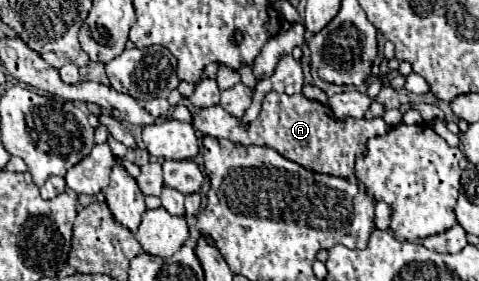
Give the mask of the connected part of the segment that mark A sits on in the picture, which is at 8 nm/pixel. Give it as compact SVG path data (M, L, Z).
M276 91L266 93L258 119L248 127L242 127L240 121L228 115L220 105L200 109L192 119L192 125L202 135L224 137L240 145L266 145L266 147L276 149L282 157L294 163L300 163L312 171L338 175L346 179L352 179L354 175L356 157L366 153L366 139L386 135L388 131L388 125L384 123L382 117L338 119L330 111L328 105L322 105L318 101L308 101L302 93L286 95L286 93L276 93Z

